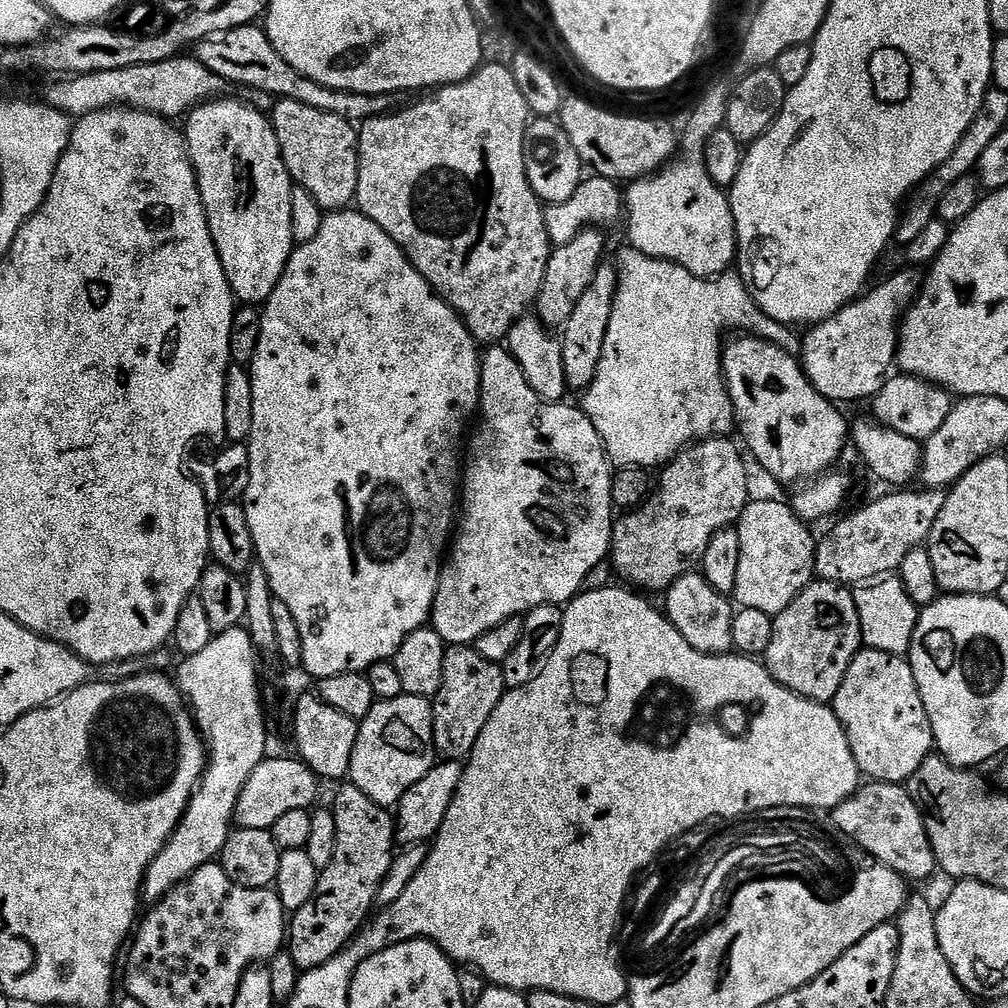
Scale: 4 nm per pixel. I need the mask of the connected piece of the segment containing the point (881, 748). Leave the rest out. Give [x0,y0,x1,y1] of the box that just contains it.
[834,648,933,785]

